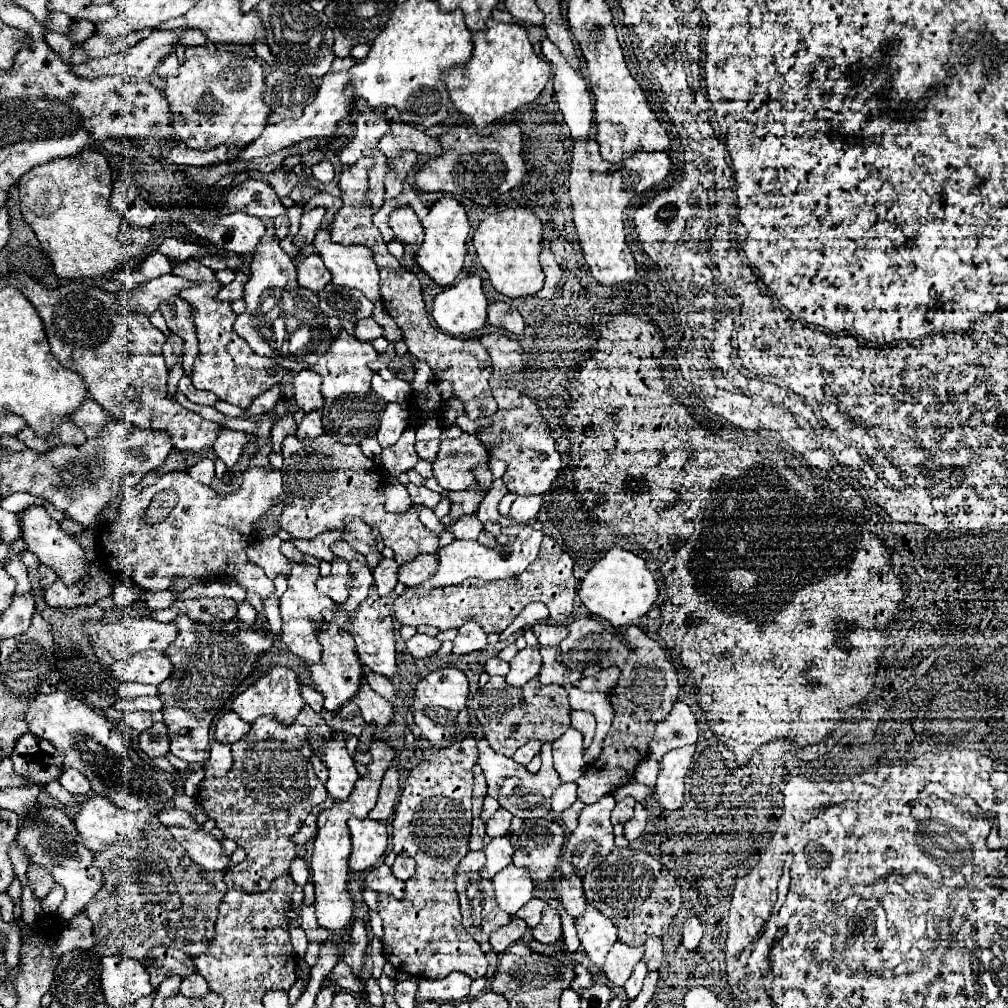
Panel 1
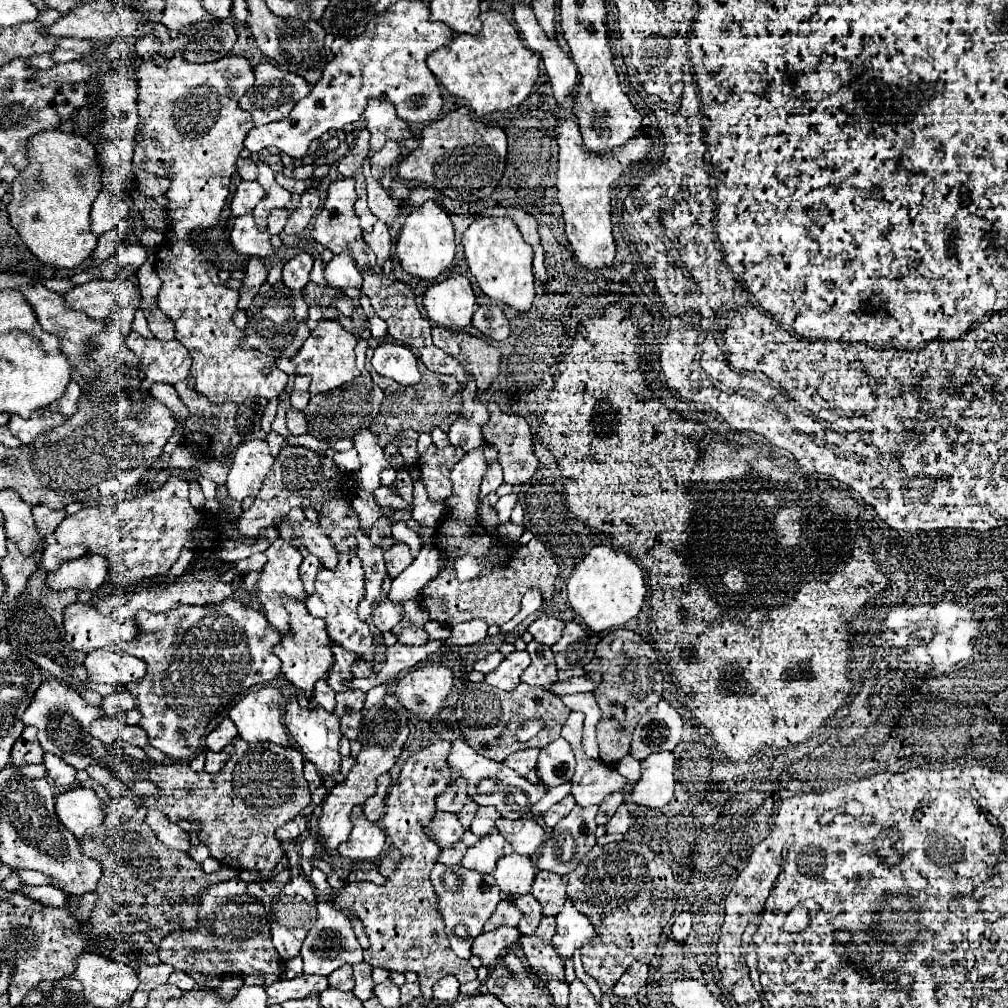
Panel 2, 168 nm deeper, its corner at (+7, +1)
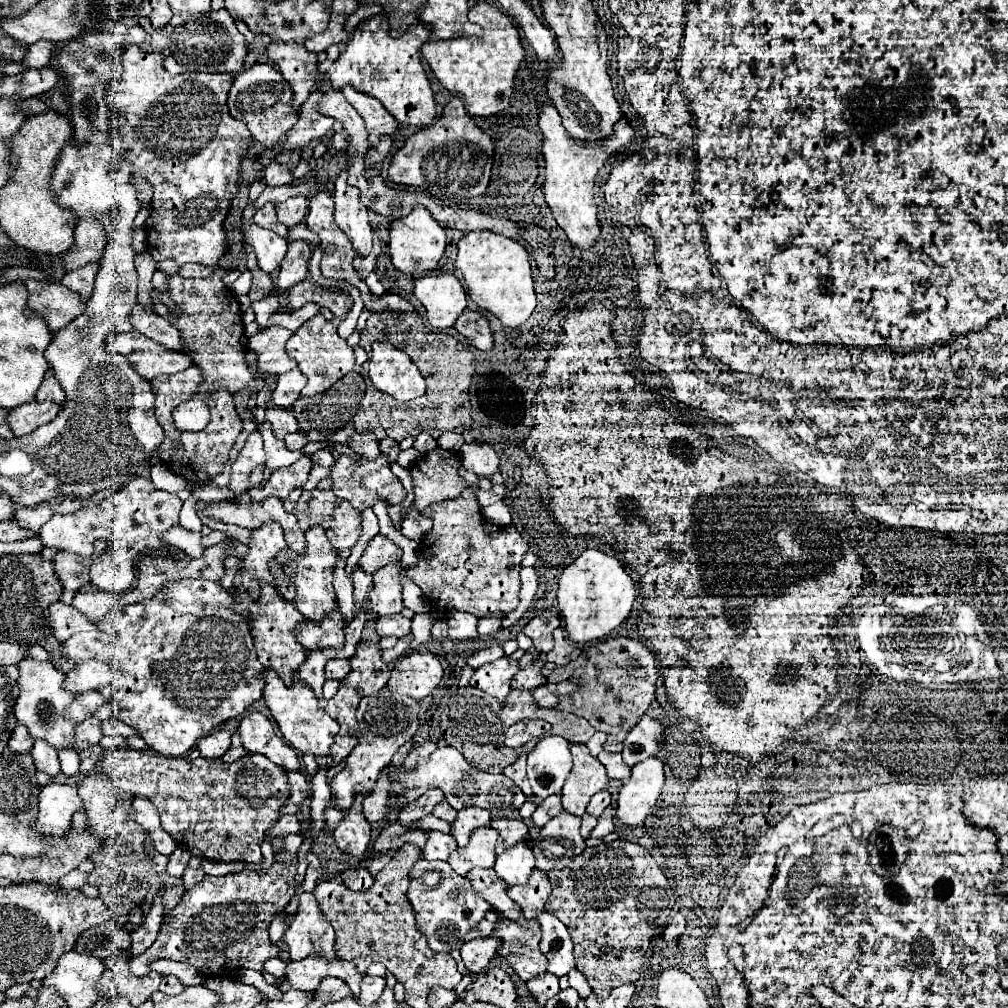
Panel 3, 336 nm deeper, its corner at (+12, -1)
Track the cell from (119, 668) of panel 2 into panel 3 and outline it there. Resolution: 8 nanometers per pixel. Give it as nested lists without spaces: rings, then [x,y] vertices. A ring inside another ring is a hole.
[[[88,659],[76,665],[64,681],[64,687],[72,693],[86,693],[106,685],[106,661]]]

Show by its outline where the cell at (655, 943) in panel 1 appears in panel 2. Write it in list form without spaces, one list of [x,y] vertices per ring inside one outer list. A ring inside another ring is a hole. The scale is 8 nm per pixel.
[[[633,963],[631,969],[627,969],[627,971],[621,975],[621,979],[615,983],[613,995],[617,995],[619,999],[627,999],[627,997],[635,995],[635,993],[639,991],[639,987],[645,983],[647,971],[649,971],[647,965]]]

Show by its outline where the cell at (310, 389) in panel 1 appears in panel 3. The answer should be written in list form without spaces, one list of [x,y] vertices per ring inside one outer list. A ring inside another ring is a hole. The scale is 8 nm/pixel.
[[[292,369],[284,375],[280,375],[278,385],[272,393],[272,403],[276,407],[282,407],[282,409],[292,407],[292,403],[300,397],[300,391],[304,385],[306,385],[306,377],[298,369]]]

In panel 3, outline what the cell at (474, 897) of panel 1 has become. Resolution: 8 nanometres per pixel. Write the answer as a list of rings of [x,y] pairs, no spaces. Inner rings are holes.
[[[418,861],[412,869],[408,899],[414,907],[418,927],[426,933],[434,951],[454,951],[466,941],[466,933],[480,923],[492,905],[470,889],[470,879],[458,875],[446,861]]]

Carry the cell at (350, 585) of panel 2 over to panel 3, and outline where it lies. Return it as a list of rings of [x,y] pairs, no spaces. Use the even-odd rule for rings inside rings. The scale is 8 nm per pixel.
[[[314,527],[306,533],[306,541],[308,541],[308,549],[304,555],[298,555],[298,559],[294,563],[284,565],[286,575],[294,581],[298,595],[296,595],[296,607],[298,611],[308,619],[314,621],[316,625],[320,625],[320,621],[330,615],[334,611],[334,607],[338,605],[336,599],[336,591],[334,591],[334,567],[338,561],[338,553],[336,549],[330,545],[326,533],[322,527]]]

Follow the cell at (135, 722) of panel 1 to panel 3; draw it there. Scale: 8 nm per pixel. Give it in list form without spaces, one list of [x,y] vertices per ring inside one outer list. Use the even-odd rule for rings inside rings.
[[[90,717],[76,725],[76,749],[88,749],[90,745],[100,743],[102,739],[102,721],[96,717]]]

